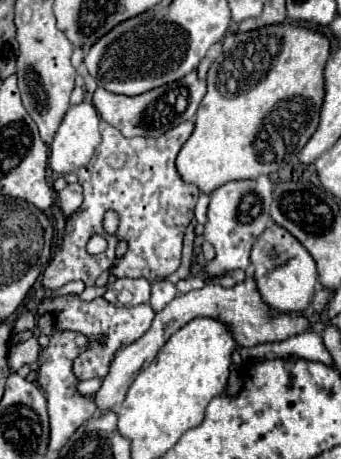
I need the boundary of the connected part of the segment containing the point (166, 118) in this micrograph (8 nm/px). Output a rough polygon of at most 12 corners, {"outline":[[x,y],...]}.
{"outline":[[194,69],[134,97],[92,101],[124,137],[160,137],[194,119],[206,81]]}

